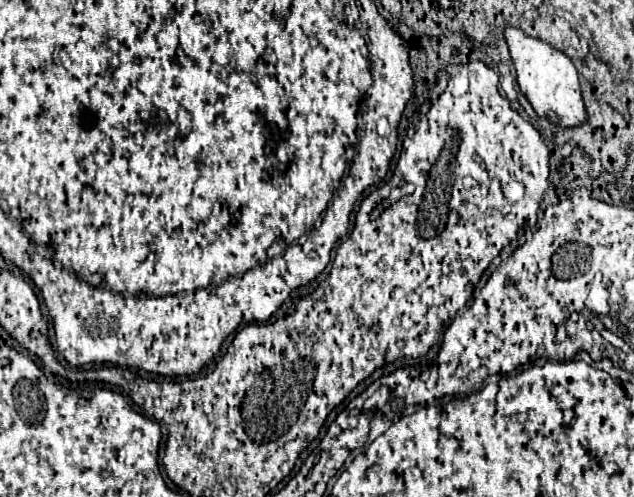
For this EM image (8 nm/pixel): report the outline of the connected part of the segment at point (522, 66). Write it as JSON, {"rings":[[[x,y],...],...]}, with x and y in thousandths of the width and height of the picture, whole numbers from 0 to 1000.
{"rings":[[[798,56],[798,85],[804,97],[804,113],[814,137],[814,157],[823,189],[839,209],[842,225],[852,237],[864,237],[868,245],[886,254],[886,258],[909,258],[927,245],[927,229],[921,217],[921,201],[915,189],[915,161],[912,145],[902,129],[902,121],[883,105],[874,101],[868,89],[855,80],[842,80],[830,72],[817,56]]]}

